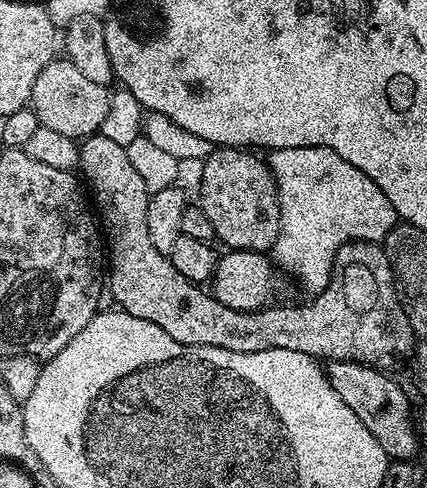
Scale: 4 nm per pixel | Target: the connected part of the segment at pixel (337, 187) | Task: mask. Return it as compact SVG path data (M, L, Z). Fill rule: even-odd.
M282 147L281 149L271 150L267 154L266 160L268 168L272 171L272 177L276 181L276 193L280 196L280 234L275 245L271 246L270 253L274 258L275 264L281 270L284 268L294 280L300 281L301 287L306 292L312 293L308 295L319 294L328 285L334 259L338 255L340 248L347 241L383 242L387 233L398 223L398 218L390 199L386 199L386 195L382 195L382 187L378 187L378 183L374 183L374 179L370 179L370 175L366 175L361 169L354 167L354 163L346 163L346 159L342 159L342 155L338 155L338 151L334 151L330 147Z

